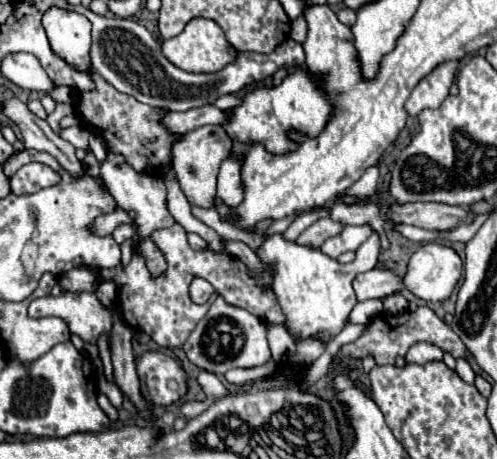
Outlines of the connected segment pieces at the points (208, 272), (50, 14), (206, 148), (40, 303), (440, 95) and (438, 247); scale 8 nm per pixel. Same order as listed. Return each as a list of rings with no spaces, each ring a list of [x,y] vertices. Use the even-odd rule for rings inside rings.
[[[173,224],[171,228],[157,230],[153,234],[153,240],[161,248],[161,252],[165,254],[167,264],[169,264],[167,272],[163,276],[153,278],[149,274],[139,250],[133,254],[133,260],[127,266],[99,270],[99,274],[103,280],[117,282],[117,292],[119,292],[117,304],[119,304],[119,312],[123,314],[125,322],[129,326],[133,326],[135,330],[145,332],[159,346],[181,348],[185,344],[185,340],[189,338],[189,334],[193,332],[193,328],[197,326],[197,322],[205,316],[205,312],[209,310],[209,306],[217,294],[221,294],[227,304],[245,308],[269,324],[285,322],[285,316],[277,304],[275,294],[271,290],[261,290],[257,286],[257,282],[247,274],[247,268],[239,258],[229,256],[229,254],[213,254],[211,250],[203,250],[203,252],[191,250],[191,246],[187,244],[187,232],[181,224]],[[193,278],[205,278],[215,288],[215,296],[211,296],[205,304],[195,304],[187,294],[187,288]]]
[[[51,6],[43,14],[43,26],[49,36],[51,48],[61,58],[79,68],[87,68],[91,46],[91,24],[83,14]]]
[[[201,126],[193,132],[187,132],[179,142],[175,142],[173,170],[177,176],[179,188],[185,194],[185,198],[189,200],[189,204],[203,206],[203,208],[213,206],[213,198],[217,192],[219,166],[225,158],[229,158],[231,146],[233,146],[233,142],[229,140],[229,136],[225,136],[225,128],[221,128],[221,126]]]
[[[63,292],[61,296],[45,296],[35,298],[29,306],[29,314],[33,318],[41,316],[59,316],[69,324],[71,334],[77,334],[83,342],[97,342],[99,334],[105,332],[109,336],[111,332],[111,312],[107,306],[103,306],[93,292]]]
[[[445,62],[437,66],[427,78],[423,78],[411,96],[405,102],[405,110],[409,116],[417,116],[425,108],[439,108],[445,96],[449,96],[449,88],[455,80],[455,70],[459,62]]]
[[[429,242],[429,244],[423,244],[411,256],[409,266],[407,266],[407,272],[403,276],[403,284],[405,284],[405,288],[409,292],[413,292],[421,300],[441,302],[441,300],[449,298],[451,292],[453,292],[453,288],[457,286],[457,282],[461,278],[461,268],[463,268],[463,262],[461,262],[459,254],[451,246]]]

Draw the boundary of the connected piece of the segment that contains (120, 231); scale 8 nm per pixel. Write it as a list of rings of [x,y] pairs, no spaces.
[[[119,224],[119,226],[115,228],[115,232],[113,232],[113,240],[115,240],[117,244],[123,244],[123,242],[131,240],[133,236],[135,236],[135,230],[133,230],[129,224]]]

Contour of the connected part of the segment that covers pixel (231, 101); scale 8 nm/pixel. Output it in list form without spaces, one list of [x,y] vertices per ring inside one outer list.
[[[226,95],[219,97],[213,105],[221,110],[227,110],[240,105],[241,102],[242,100],[239,97],[234,95]]]

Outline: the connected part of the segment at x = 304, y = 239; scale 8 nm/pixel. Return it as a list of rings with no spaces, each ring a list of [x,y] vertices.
[[[321,218],[313,226],[309,226],[305,232],[299,234],[295,240],[297,244],[309,244],[311,248],[319,248],[327,238],[337,236],[343,230],[343,226],[331,218]]]

